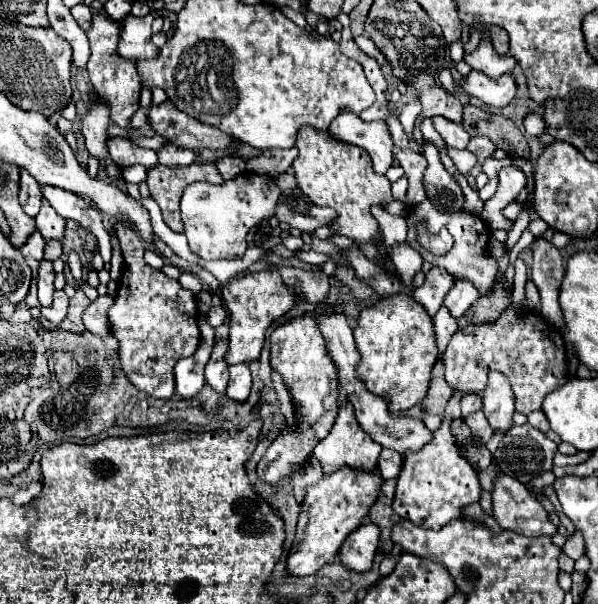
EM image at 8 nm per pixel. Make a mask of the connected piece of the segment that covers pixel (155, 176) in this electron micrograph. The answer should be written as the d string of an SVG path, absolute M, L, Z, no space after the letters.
M193 163L181 169L171 169L165 165L155 165L147 173L147 185L151 197L159 203L163 211L163 221L175 231L183 233L183 221L179 213L179 201L189 183L213 181L223 183L217 167L213 163Z

